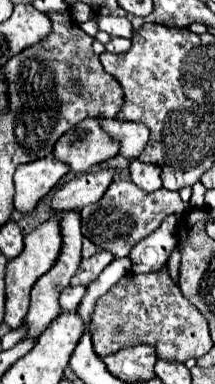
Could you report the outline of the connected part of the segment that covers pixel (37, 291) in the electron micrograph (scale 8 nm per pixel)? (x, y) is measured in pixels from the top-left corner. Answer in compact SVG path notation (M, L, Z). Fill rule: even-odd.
M60 214L60 226L62 226L62 236L64 236L64 246L60 252L60 258L56 260L54 268L50 268L32 288L32 302L30 302L30 310L24 318L24 326L26 326L26 338L38 338L46 326L62 312L60 304L58 304L58 296L60 292L70 284L70 278L74 276L78 264L80 264L80 248L82 248L82 232L80 232L80 214Z

